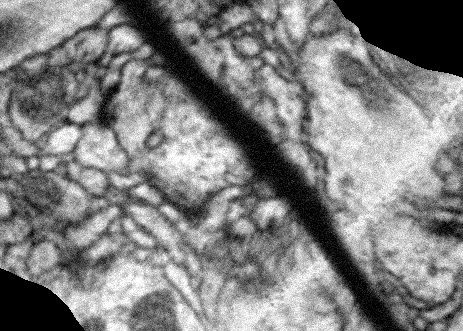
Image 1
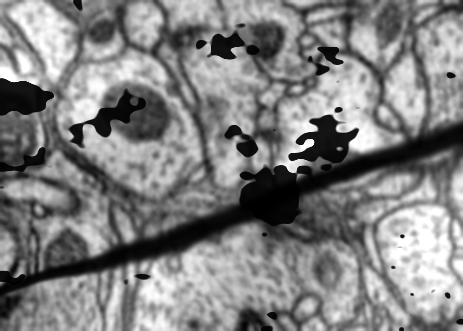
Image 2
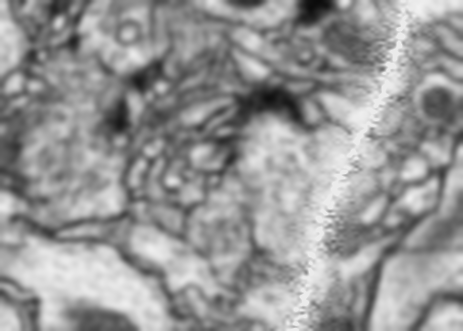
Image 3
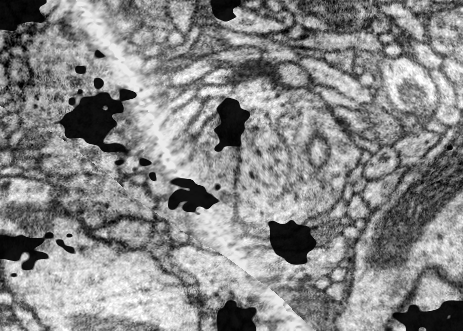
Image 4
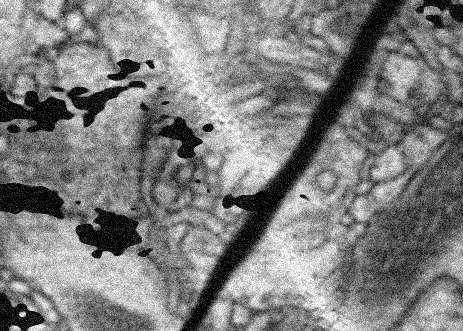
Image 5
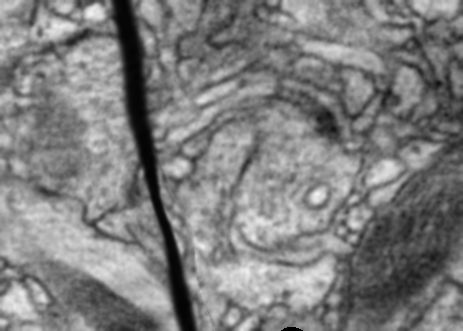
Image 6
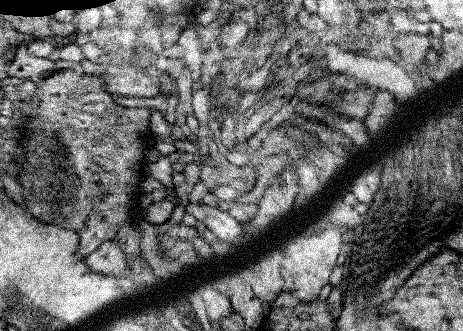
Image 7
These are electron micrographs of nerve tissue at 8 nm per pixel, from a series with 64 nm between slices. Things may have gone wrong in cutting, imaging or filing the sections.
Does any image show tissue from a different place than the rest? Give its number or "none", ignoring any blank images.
2

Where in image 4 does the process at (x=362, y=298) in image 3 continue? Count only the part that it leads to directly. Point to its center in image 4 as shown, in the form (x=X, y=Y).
(x=337, y=291)

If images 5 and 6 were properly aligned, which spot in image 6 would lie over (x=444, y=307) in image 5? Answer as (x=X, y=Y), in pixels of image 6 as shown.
(x=447, y=311)

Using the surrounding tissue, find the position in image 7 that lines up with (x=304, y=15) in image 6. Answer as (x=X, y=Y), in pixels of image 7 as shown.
(x=338, y=23)

